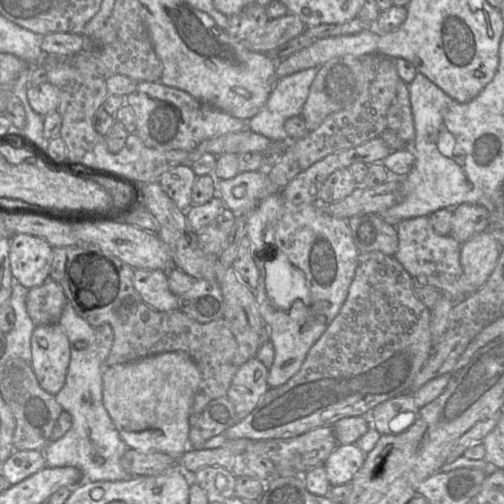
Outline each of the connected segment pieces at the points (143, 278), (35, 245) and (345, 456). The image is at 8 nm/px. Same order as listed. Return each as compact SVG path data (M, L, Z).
M135 269L133 285L145 303L159 311L179 309L179 296L169 288L168 271Z
M13 234L9 239L13 277L28 289L42 285L50 278L53 247L45 239L30 234Z
M356 444L338 445L324 463L331 486L352 481L355 473L362 467L366 453Z

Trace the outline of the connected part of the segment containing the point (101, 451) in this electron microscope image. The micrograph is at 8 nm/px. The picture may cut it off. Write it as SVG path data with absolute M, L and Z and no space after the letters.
M67 301L58 324L64 329L70 343L70 362L66 380L55 399L72 417L70 429L59 439L51 441L43 450L46 466L71 466L79 469L85 480L96 481L124 481L133 477L122 466L121 459L128 446L122 440L108 411L103 405L103 370L104 363L99 359L95 328L84 318L79 316Z

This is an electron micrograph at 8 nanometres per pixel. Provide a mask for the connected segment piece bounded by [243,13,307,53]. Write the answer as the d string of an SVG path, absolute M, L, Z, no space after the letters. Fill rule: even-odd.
M291 13L269 20L266 25L247 35L243 42L253 52L273 53L278 47L302 34L306 25Z

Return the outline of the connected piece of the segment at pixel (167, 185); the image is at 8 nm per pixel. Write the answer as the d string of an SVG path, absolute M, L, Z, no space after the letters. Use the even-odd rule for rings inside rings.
M181 164L163 173L159 184L181 210L187 211L193 205L192 187L196 177L190 164Z

